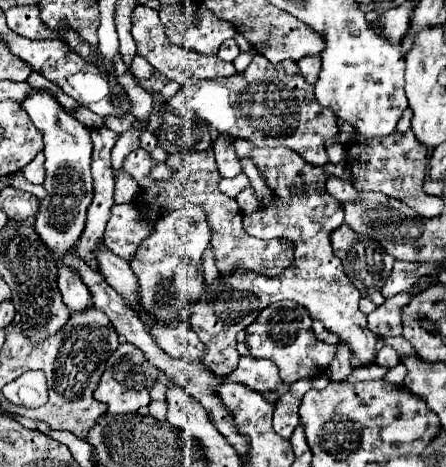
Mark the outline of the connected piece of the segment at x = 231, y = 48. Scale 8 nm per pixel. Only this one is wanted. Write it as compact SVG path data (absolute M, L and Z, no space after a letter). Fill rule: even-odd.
M229 39L227 43L223 43L223 47L217 53L217 57L223 61L233 61L237 55L239 55L239 47L237 47L235 39Z

